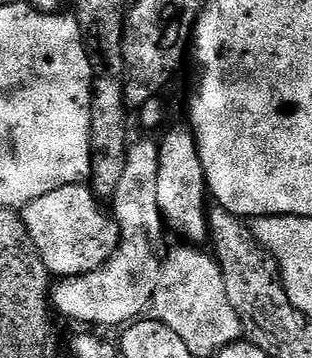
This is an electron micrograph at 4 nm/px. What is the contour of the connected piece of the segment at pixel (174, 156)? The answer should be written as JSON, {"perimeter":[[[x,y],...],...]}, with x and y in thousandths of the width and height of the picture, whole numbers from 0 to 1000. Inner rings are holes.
{"perimeter":[[[590,344],[564,349],[516,383],[510,405],[503,536],[529,626],[590,659],[593,676],[615,684],[651,682],[667,656],[667,584],[663,575],[654,578],[663,511],[615,363]]]}

